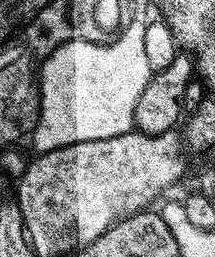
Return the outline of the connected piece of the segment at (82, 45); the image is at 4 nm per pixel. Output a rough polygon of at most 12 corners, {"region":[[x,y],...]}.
{"region":[[146,21],[40,65],[35,150],[134,129]]}

